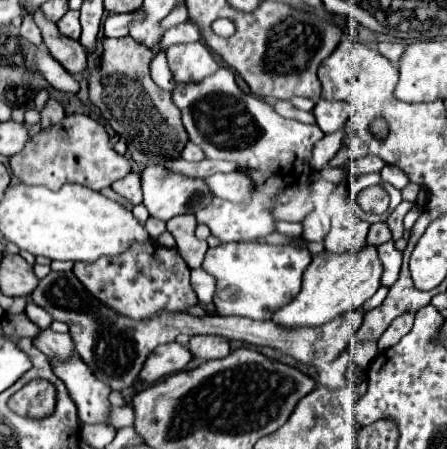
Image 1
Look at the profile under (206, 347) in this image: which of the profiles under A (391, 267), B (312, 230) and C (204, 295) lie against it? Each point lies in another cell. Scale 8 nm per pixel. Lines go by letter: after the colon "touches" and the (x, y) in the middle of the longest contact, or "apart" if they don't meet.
A: apart
B: apart
C: apart

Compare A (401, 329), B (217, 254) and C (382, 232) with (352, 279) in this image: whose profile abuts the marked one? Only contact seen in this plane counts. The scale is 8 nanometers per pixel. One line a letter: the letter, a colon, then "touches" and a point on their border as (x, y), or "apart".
A: apart
B: touches (299, 289)
C: touches (372, 244)

